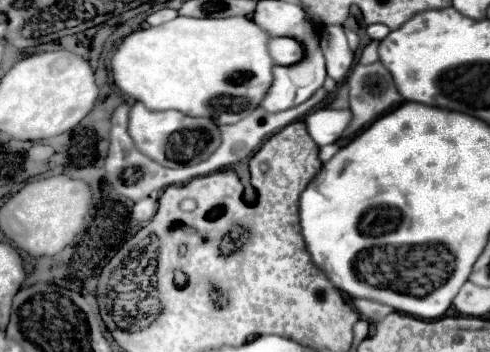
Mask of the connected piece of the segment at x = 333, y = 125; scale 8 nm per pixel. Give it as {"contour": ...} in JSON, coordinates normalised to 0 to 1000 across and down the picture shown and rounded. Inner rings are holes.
{"contour":[[[655,307],[627,324],[618,347],[627,352],[627,369],[635,369],[631,386],[643,398],[643,409],[663,415],[663,409],[680,409],[696,386],[704,358],[712,352],[712,335],[716,335],[716,313]]]}

